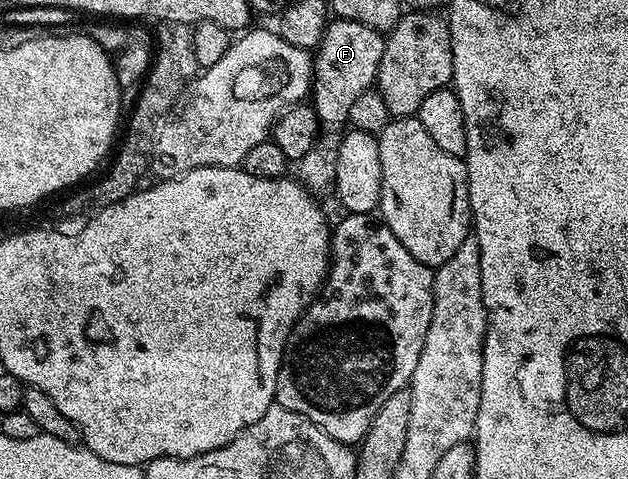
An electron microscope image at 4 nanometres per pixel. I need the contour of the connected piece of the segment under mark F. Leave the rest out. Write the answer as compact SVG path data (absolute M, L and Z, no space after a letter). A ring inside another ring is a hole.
M335 18L328 23L319 47L314 49L315 75L311 78L309 103L319 119L319 133L309 154L294 161L293 172L299 183L316 198L323 198L326 192L331 194L335 191L337 150L349 124L349 110L358 96L378 81L381 54L385 54L386 45L384 33L380 29L365 26L365 22Z

